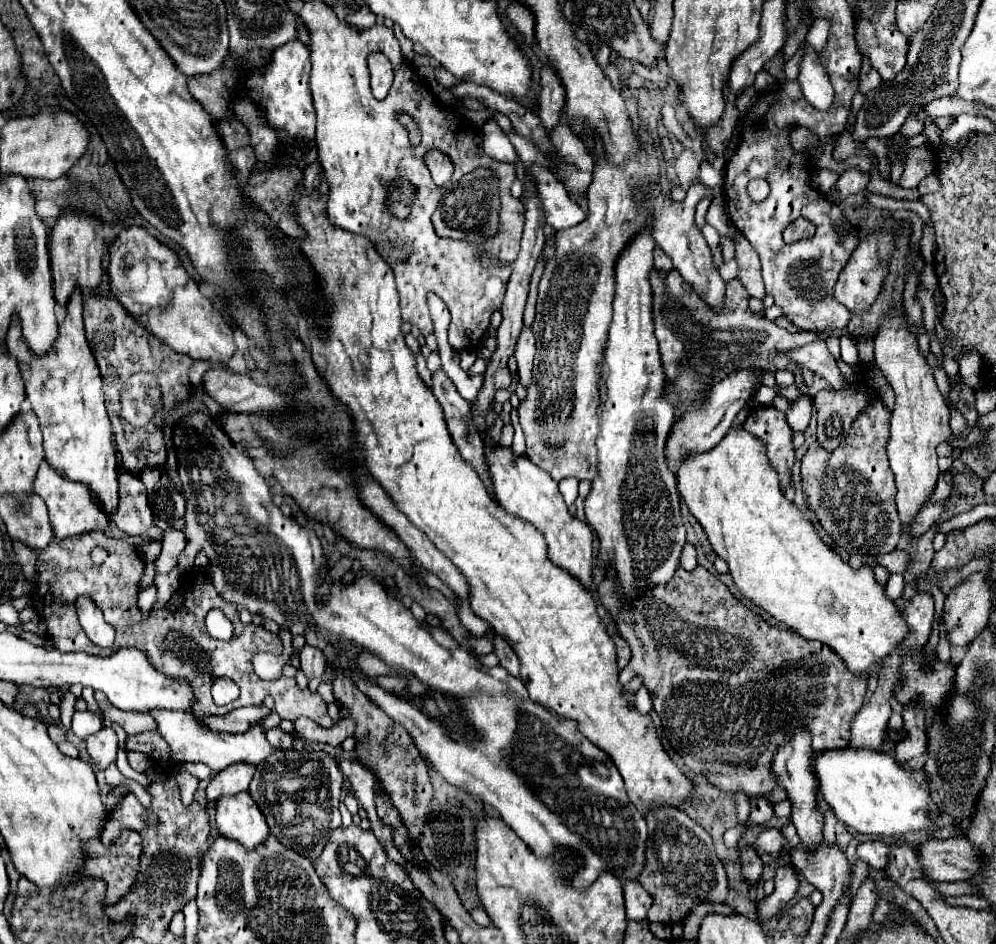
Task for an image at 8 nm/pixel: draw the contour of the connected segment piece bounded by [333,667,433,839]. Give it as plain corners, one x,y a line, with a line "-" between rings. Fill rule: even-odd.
339,667
335,671
337,677
333,681
333,695
337,701
343,703
343,707
351,711
351,717
357,719
357,731
353,735
357,739
357,759
363,765
367,765
371,771
375,771
375,775
381,779
383,787
387,789
393,805
399,809
401,817
405,819
409,833
413,833
415,839
419,839
427,815
427,807
433,801
433,789
429,783
427,765
421,759
413,743
413,737
399,723
389,719
375,703
371,703
349,677
343,677
343,671

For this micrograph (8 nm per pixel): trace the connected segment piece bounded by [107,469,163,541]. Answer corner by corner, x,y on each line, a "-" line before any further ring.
125,469
119,471
119,507
115,513
107,515
111,523
123,529
129,535
143,537
145,535
153,541
161,541
163,531
153,525
153,511
147,501
145,485
139,477
129,475

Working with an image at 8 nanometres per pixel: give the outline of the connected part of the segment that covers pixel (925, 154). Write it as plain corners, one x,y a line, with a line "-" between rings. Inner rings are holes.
929,145
915,147
913,151
909,151
909,159
905,161
905,171
899,179
899,185
905,189
917,187
923,177
933,173
935,165
937,165
937,157
933,155
933,149

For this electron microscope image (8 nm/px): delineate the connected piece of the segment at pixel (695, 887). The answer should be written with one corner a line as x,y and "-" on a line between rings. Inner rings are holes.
675,807
647,811
645,821
649,833
645,841
645,867
639,875
639,881
653,897
647,919
671,925
683,921
693,905
701,901
725,901
727,875
715,853
709,833
685,811

